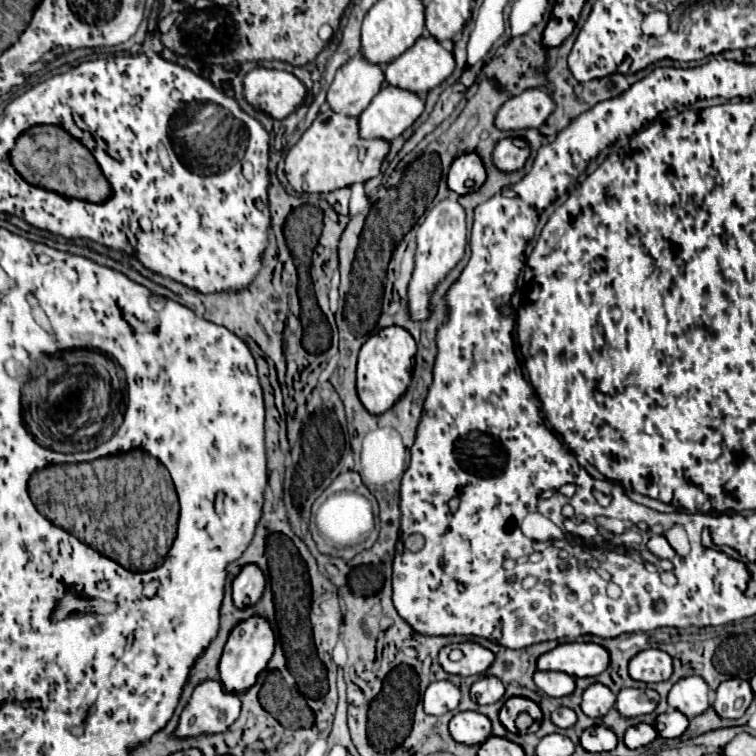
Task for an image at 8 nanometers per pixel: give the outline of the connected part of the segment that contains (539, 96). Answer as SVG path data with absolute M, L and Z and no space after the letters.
M532 88L504 102L494 118L494 124L498 130L538 128L544 124L552 110L554 110L552 96L542 92L540 88Z

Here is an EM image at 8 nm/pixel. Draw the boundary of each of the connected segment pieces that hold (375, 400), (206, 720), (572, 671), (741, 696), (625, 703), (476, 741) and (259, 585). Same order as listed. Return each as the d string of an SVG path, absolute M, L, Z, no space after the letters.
M390 326L376 332L360 348L356 368L356 390L358 398L370 414L384 414L404 394L410 384L410 364L416 354L414 338L400 326Z
M208 680L196 686L188 706L180 714L178 738L226 732L240 714L240 698L224 694L218 680Z
M574 642L556 646L556 650L538 658L538 670L556 670L572 678L598 676L606 670L608 652L594 642Z
M730 678L728 682L722 682L718 686L712 708L716 710L716 714L720 718L736 720L736 718L744 716L752 698L754 698L754 692L748 682L744 682L740 678Z
M622 688L616 698L616 710L622 718L636 718L654 712L658 694L650 688Z
M458 712L450 720L450 736L464 746L480 746L492 736L490 720L480 712Z
M244 566L244 570L234 578L234 606L236 608L248 608L254 606L262 594L264 594L264 574L258 566Z

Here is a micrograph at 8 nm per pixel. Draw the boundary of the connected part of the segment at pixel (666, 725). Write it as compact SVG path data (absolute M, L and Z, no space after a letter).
M672 710L672 712L660 714L656 718L654 728L662 738L680 738L688 728L688 718L684 718L684 714L680 714L678 710Z

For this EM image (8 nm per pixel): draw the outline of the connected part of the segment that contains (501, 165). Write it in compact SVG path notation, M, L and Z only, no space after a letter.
M504 138L496 144L492 158L494 158L494 166L500 172L516 172L528 160L528 146L526 148L516 148L510 138Z

